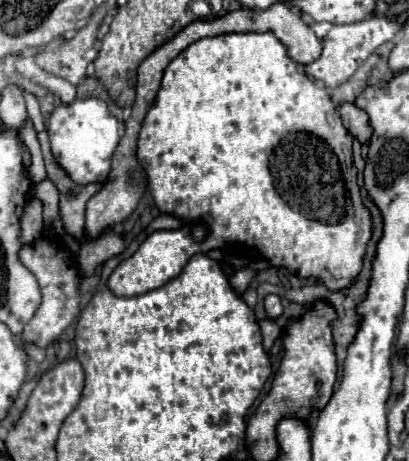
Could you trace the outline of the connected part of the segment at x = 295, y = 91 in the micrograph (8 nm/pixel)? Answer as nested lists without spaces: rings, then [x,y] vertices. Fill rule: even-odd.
[[[257,32],[221,34],[221,36],[201,38],[201,40],[193,42],[175,60],[171,60],[167,70],[165,70],[157,98],[155,98],[151,110],[147,112],[147,116],[143,120],[143,128],[139,132],[137,160],[143,166],[143,170],[147,172],[149,192],[151,192],[157,208],[161,212],[171,214],[175,218],[181,218],[185,222],[187,220],[203,220],[209,228],[209,236],[203,242],[195,242],[187,234],[153,232],[131,258],[123,260],[115,268],[107,286],[111,288],[111,292],[115,292],[115,296],[139,296],[143,292],[161,288],[163,284],[167,284],[169,280],[179,276],[179,272],[185,268],[185,264],[191,256],[205,254],[213,248],[223,248],[227,244],[243,244],[243,246],[255,248],[255,254],[265,258],[269,264],[287,268],[291,274],[297,274],[299,278],[315,278],[315,280],[323,282],[331,292],[345,290],[345,288],[353,286],[357,282],[359,272],[363,270],[363,258],[365,258],[365,250],[367,250],[367,244],[369,244],[371,234],[373,234],[373,222],[371,222],[371,212],[365,208],[361,192],[359,192],[357,168],[353,166],[351,144],[353,144],[353,136],[345,130],[341,116],[339,116],[337,108],[333,106],[327,90],[313,84],[303,72],[297,70],[297,64],[287,56],[285,46],[271,32],[265,32],[265,34],[257,34]]]

